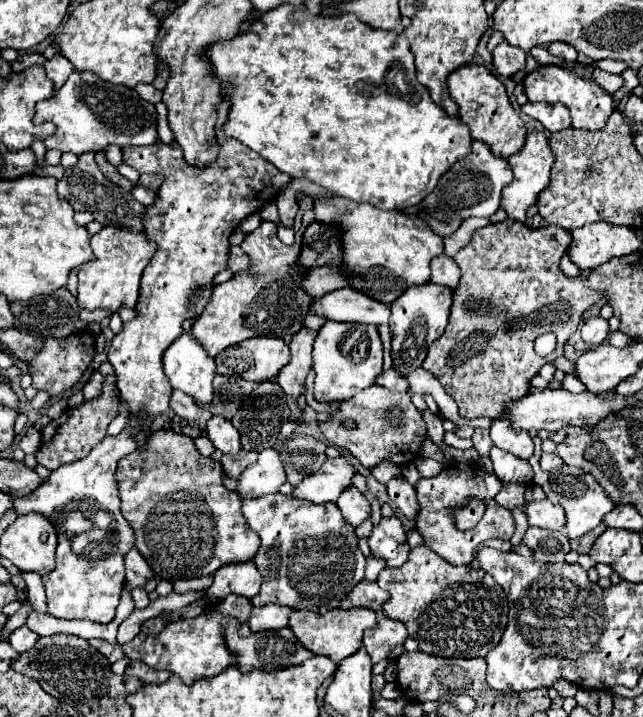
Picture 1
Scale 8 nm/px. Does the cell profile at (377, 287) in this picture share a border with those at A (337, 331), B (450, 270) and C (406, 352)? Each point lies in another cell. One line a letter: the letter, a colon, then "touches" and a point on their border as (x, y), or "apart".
A: apart
B: touches (430, 263)
C: touches (406, 290)

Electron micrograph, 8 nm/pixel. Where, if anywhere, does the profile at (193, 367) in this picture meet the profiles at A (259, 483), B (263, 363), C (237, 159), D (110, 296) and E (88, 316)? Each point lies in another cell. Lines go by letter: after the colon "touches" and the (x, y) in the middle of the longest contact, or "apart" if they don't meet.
A: apart
B: touches (215, 366)
C: touches (162, 362)
D: apart
E: apart

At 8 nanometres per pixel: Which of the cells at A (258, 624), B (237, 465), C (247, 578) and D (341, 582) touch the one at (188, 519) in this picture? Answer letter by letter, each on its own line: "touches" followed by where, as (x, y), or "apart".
A: apart
B: touches (222, 468)
C: touches (231, 562)
D: touches (250, 528)

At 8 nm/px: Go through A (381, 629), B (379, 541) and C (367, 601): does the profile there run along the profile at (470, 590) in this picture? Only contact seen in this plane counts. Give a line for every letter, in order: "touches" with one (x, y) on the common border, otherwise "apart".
A: touches (396, 620)
B: touches (402, 563)
C: touches (384, 590)

